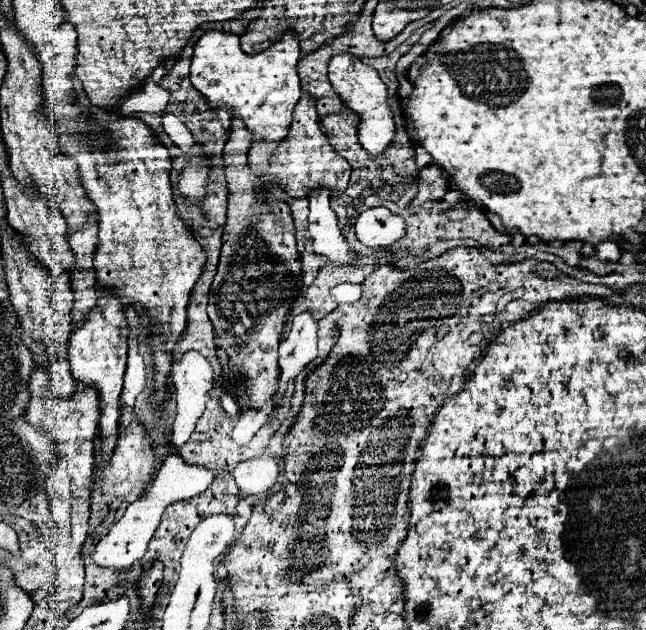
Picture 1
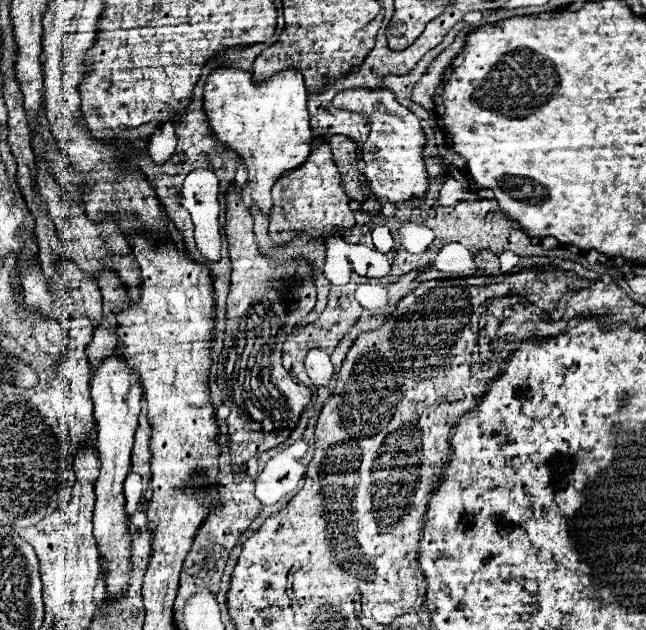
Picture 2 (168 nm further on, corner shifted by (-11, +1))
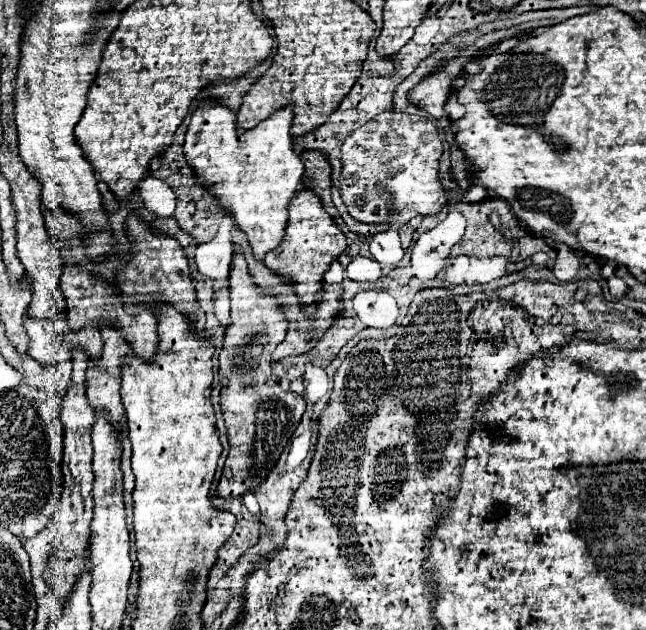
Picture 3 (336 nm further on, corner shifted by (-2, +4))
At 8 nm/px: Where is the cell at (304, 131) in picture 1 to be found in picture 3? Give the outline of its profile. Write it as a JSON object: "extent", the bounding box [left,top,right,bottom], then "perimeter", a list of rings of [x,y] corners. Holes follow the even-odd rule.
{"extent":[265,189,347,305],"perimeter":[[[299,189],[289,201],[289,221],[283,235],[283,241],[277,249],[271,249],[265,255],[265,265],[279,275],[287,275],[285,279],[295,283],[295,293],[303,305],[317,301],[315,293],[321,289],[323,273],[327,267],[347,249],[347,241],[335,219],[325,211],[319,195],[313,189]]]}

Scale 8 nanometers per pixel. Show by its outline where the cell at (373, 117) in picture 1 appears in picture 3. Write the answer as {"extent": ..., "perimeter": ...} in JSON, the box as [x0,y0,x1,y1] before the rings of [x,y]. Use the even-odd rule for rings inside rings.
{"extent":[341,111,449,227],"perimeter":[[[387,111],[371,123],[359,127],[341,147],[341,195],[347,211],[365,223],[387,223],[401,227],[417,215],[441,211],[449,199],[437,179],[441,157],[441,139],[429,119],[417,119],[409,113]]]}

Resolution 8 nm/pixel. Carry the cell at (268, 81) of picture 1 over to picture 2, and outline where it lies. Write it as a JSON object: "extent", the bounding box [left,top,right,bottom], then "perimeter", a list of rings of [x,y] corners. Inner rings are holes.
{"extent":[204,68,312,216],"perimeter":[[[218,68],[208,76],[208,82],[204,86],[204,112],[208,116],[208,124],[212,128],[212,134],[216,136],[216,142],[226,148],[234,150],[238,158],[242,158],[246,170],[248,170],[248,186],[252,188],[252,200],[260,208],[262,214],[270,216],[272,212],[272,196],[270,190],[274,182],[292,168],[298,168],[304,164],[310,152],[312,144],[312,130],[308,124],[308,90],[304,86],[302,74],[296,70],[284,70],[276,76],[272,76],[268,82],[254,84],[252,74],[238,70],[238,68]]]}

